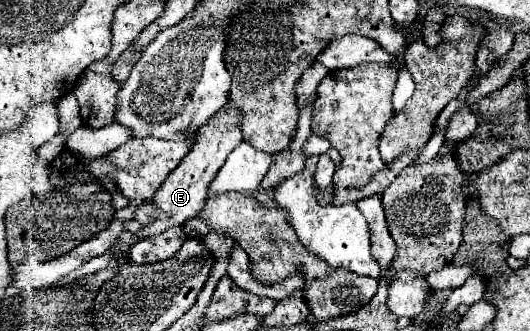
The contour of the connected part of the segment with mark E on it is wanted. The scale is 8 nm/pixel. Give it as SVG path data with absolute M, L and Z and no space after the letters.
M226 104L220 112L216 112L206 126L202 126L194 140L192 140L192 148L190 152L186 154L186 158L180 162L180 166L162 182L160 190L156 190L154 194L154 206L156 210L160 210L158 218L154 220L154 224L148 224L148 226L142 226L140 232L124 232L116 238L114 246L110 250L114 250L118 254L118 258L110 260L108 268L114 268L118 270L120 266L128 264L130 262L130 248L140 242L142 238L146 236L152 236L152 234L160 234L164 232L168 226L174 226L174 224L184 224L188 218L194 218L198 214L198 210L202 208L204 200L206 200L206 190L208 190L208 184L216 178L216 172L220 170L220 166L226 162L228 154L242 142L242 128L240 128L240 110L232 110L232 104Z

